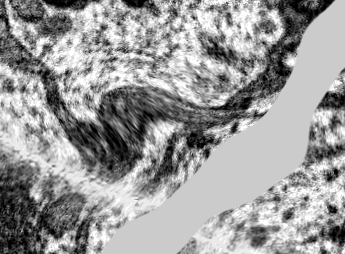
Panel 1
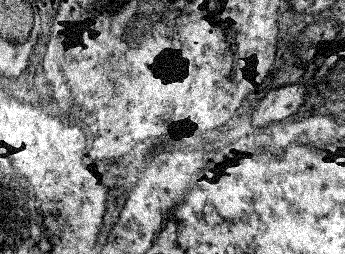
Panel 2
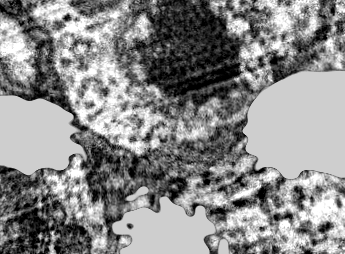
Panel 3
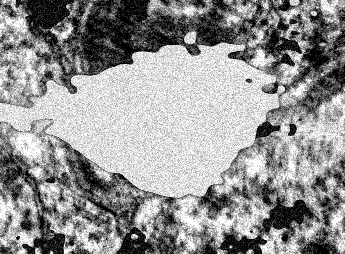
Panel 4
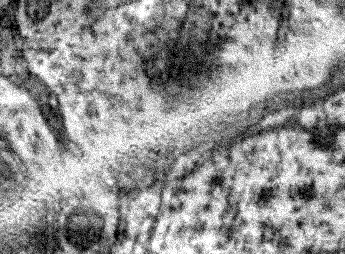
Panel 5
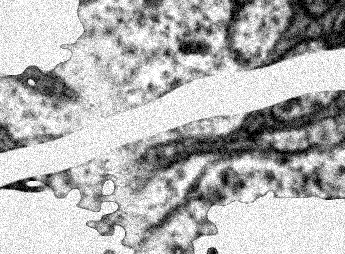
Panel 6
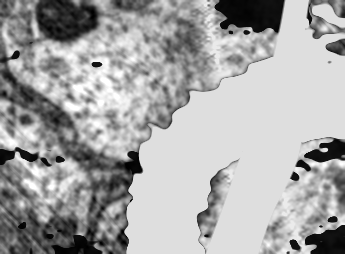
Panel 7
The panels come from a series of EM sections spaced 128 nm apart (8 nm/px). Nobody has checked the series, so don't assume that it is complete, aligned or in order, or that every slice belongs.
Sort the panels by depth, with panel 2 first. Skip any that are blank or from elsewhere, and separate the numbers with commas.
2, 6, 1, 7, 5, 3, 4

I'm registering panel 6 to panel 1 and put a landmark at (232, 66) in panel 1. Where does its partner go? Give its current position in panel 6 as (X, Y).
(245, 54)

